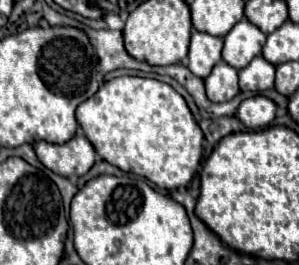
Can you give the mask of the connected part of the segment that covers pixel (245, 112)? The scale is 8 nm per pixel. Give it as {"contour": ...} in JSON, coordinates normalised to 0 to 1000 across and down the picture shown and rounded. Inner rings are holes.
{"contour":[[[883,358],[829,366],[803,389],[789,442],[829,479],[829,487],[883,487],[910,464],[923,434],[923,389]]]}

